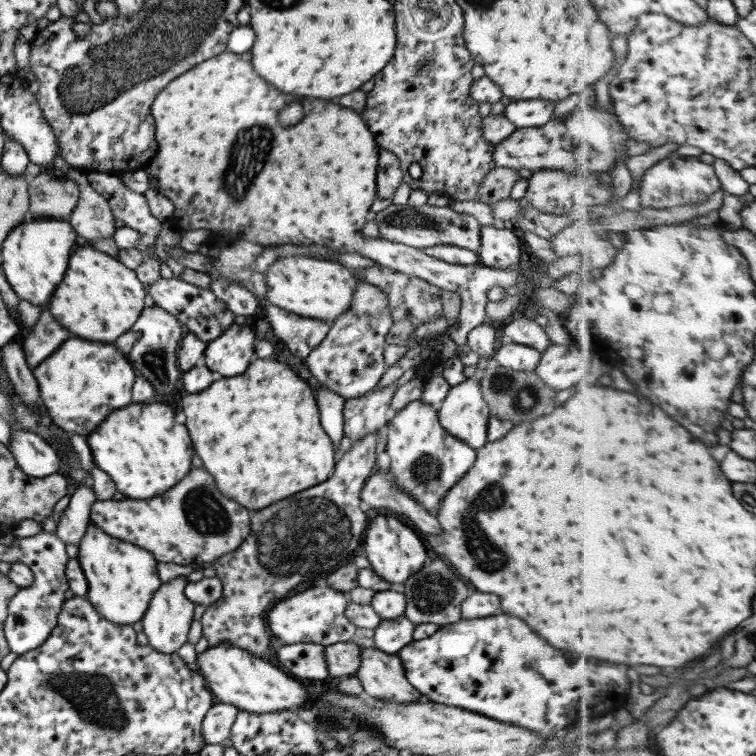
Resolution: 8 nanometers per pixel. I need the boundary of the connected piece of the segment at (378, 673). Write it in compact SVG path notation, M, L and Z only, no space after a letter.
M375 648L361 649L361 663L355 670L353 677L359 682L364 696L387 703L417 703L423 701L421 694L405 679L403 666L396 655Z

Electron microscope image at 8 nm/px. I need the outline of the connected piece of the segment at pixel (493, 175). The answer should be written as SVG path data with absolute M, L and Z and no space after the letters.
M495 167L489 170L477 189L477 201L490 206L499 200L509 198L514 182L519 179L518 171L515 169Z

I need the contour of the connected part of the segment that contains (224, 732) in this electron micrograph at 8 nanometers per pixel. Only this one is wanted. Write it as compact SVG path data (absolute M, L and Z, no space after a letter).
M215 702L207 710L201 724L204 744L217 744L230 736L230 728L236 718L237 706Z

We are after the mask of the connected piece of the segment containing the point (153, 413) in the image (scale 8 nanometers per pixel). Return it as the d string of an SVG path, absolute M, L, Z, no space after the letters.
M163 402L131 403L109 414L95 432L85 436L92 462L103 470L127 499L143 500L165 492L191 468L191 440Z

